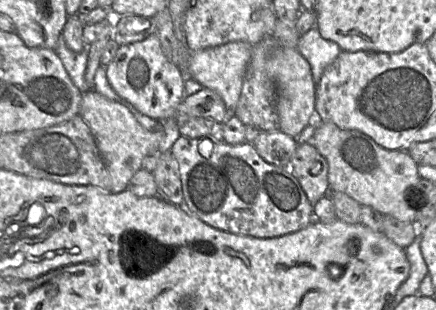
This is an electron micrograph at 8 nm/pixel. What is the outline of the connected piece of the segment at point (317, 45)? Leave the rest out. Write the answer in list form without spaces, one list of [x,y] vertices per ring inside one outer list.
[[[317,27],[300,37],[297,50],[310,64],[315,85],[318,85],[324,70],[342,51],[337,43],[324,39]]]

